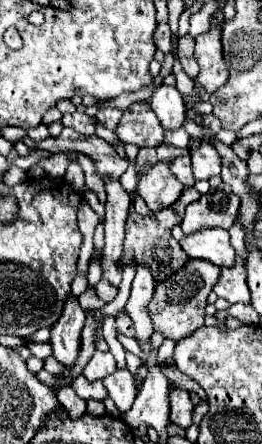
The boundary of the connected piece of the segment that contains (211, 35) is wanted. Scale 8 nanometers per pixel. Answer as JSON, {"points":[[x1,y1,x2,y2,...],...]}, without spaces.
{"points":[[222,23,212,25,208,33,196,37,194,57,200,65,200,75,196,77,196,83,200,83,208,93,214,93,228,81,230,73,222,53]]}

